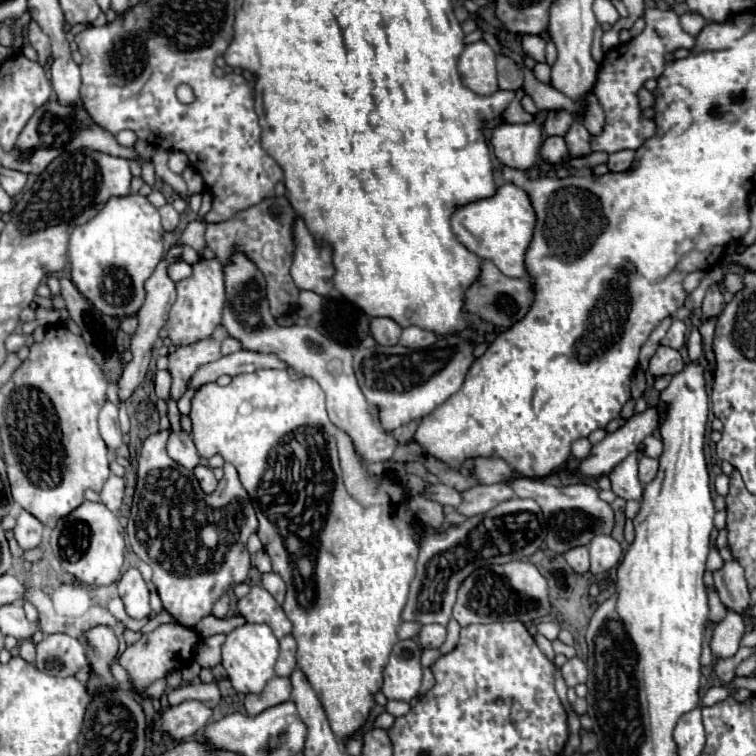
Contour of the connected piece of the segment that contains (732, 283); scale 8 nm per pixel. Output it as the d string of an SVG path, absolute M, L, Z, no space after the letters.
M726 273L724 279L722 279L722 285L724 285L726 293L730 291L732 295L738 293L738 291L742 291L742 287L744 287L744 283L742 283L742 273Z

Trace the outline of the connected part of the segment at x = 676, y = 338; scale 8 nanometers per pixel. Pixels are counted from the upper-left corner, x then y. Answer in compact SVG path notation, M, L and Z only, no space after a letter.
M674 319L674 323L670 325L666 337L662 339L662 345L668 345L668 347L672 347L672 349L680 349L680 347L684 345L684 341L686 341L686 331L688 331L688 329L686 329L684 321Z

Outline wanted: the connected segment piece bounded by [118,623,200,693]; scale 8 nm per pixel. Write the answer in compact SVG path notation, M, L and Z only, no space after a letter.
M162 623L154 631L142 633L142 637L136 643L128 645L124 649L124 653L120 653L120 657L118 657L118 663L128 671L132 693L142 693L154 681L166 677L168 671L186 667L186 663L192 659L192 651L198 643L200 643L200 635L194 629L184 627L180 623Z

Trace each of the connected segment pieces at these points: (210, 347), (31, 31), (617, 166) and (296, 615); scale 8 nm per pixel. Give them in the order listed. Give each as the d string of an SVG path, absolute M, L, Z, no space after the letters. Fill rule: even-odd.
M218 325L216 331L208 339L202 339L202 341L192 343L192 345L178 347L176 353L168 355L170 357L168 371L172 375L172 393L170 393L172 397L168 401L168 417L170 417L170 423L172 423L174 431L180 431L180 411L176 407L176 401L184 395L190 377L194 375L194 371L200 365L206 365L206 363L222 357L220 343L226 337L228 337L226 329L222 325Z
M30 21L28 25L28 43L38 51L38 63L46 65L50 57L50 39L34 21Z
M618 151L618 153L612 153L610 159L608 159L608 169L610 171L628 171L630 165L634 161L634 151Z
M262 369L262 371L236 375L236 377L232 377L230 385L226 385L226 387L220 387L216 383L202 385L192 397L190 419L192 419L192 439L194 439L194 445L198 449L198 455L204 459L210 459L212 455L218 453L224 457L224 461L232 463L238 471L240 483L244 485L244 489L248 491L248 495L252 499L252 505L254 505L258 521L260 521L258 537L264 545L264 551L272 559L272 571L278 573L286 583L286 599L284 599L282 607L294 625L292 635L298 643L298 651L296 651L298 667L306 675L310 687L314 687L314 691L318 691L318 699L322 699L322 707L326 707L326 719L330 719L330 729L334 731L334 735L338 735L338 741L344 741L344 739L352 737L356 731L360 731L360 727L366 723L368 713L372 711L372 707L376 703L374 695L382 687L382 671L388 663L390 649L398 641L398 627L402 621L402 609L406 605L410 581L416 573L416 569L414 569L416 557L418 557L418 541L414 539L416 519L414 519L414 513L408 509L408 497L406 497L404 489L398 483L394 483L386 473L374 475L374 477L366 475L366 467L364 467L360 455L356 453L350 437L342 430L334 427L332 421L328 419L324 391L310 377L298 377L298 383L296 383L290 379L288 371ZM298 439L302 443L306 443L304 455L300 455L298 449L294 449L294 447L298 447Z

